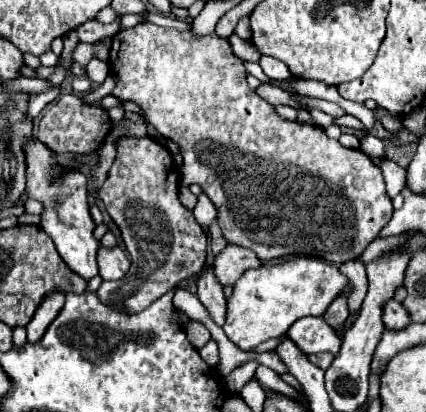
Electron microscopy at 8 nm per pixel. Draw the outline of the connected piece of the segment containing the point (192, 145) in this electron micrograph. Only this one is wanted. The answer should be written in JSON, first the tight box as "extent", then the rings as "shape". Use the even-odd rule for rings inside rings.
{"extent":[110,23,394,265],"shape":[[[142,23],[142,25],[136,25],[132,29],[120,29],[112,37],[110,73],[116,79],[116,87],[112,89],[110,95],[118,97],[120,101],[134,101],[136,105],[140,105],[146,119],[158,129],[158,133],[164,135],[166,139],[172,139],[178,145],[178,149],[184,157],[184,165],[180,169],[180,185],[184,185],[184,187],[188,187],[192,183],[200,185],[204,189],[204,193],[210,197],[210,201],[216,205],[216,209],[220,211],[218,223],[220,223],[222,233],[228,239],[228,243],[252,249],[262,261],[278,259],[284,255],[306,255],[306,257],[324,259],[324,261],[334,263],[334,265],[342,265],[346,261],[356,259],[366,249],[366,245],[378,237],[380,229],[390,221],[390,217],[394,213],[392,201],[386,195],[382,171],[372,163],[372,159],[358,149],[346,149],[338,141],[328,139],[324,129],[320,129],[320,127],[300,125],[298,121],[282,119],[270,103],[266,103],[256,91],[252,91],[248,87],[248,83],[246,83],[248,73],[246,73],[244,61],[232,53],[228,39],[222,39],[216,33],[198,37],[192,31],[176,31],[176,29],[168,29],[168,27],[158,27],[154,23]]]}

